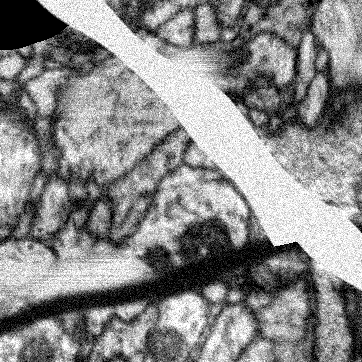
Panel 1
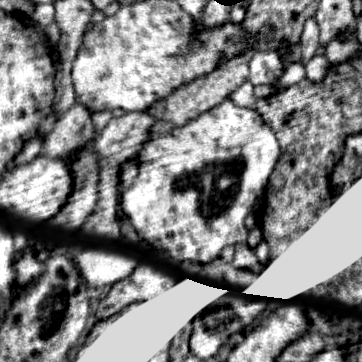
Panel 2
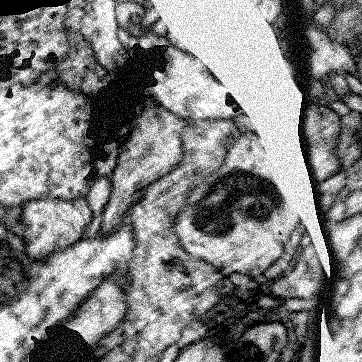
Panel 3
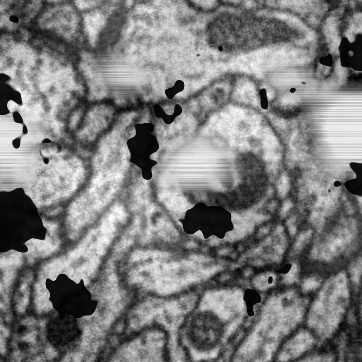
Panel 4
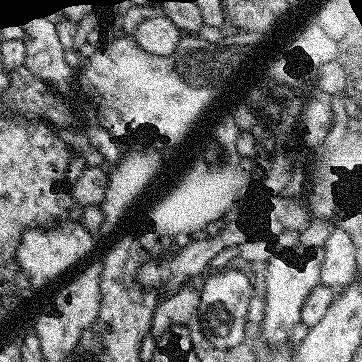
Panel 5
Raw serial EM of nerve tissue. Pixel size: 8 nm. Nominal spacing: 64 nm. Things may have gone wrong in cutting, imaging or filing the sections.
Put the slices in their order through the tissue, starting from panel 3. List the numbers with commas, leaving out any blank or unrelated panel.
3, 5, 4, 1, 2

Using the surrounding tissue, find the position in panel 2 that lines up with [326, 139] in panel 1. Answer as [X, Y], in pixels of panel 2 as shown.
[328, 97]

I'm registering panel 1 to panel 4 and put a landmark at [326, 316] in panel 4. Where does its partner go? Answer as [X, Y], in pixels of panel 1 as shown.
[288, 321]

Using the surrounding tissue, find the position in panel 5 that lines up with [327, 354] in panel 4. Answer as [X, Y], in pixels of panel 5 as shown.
[351, 313]

